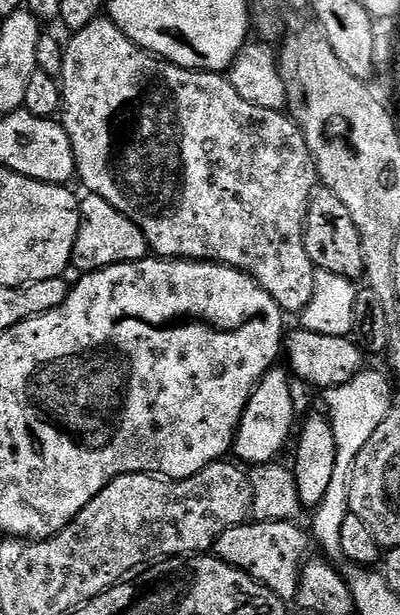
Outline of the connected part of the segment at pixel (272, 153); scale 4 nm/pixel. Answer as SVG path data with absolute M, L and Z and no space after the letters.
M100 16L92 20L92 24L73 31L69 37L70 43L65 43L62 52L60 121L72 144L77 181L82 181L89 193L104 196L104 200L108 200L112 208L124 212L124 216L128 216L128 220L132 220L132 224L136 224L140 232L144 232L151 251L157 257L220 262L234 270L243 270L252 280L256 280L256 284L260 284L260 288L264 288L264 292L268 292L268 296L272 296L272 300L276 300L276 304L283 312L301 312L312 298L316 273L316 267L304 248L302 230L306 227L310 196L319 185L320 179L316 164L312 160L312 152L308 152L308 144L293 117L280 110L269 110L256 104L248 104L248 100L244 100L244 96L240 96L240 92L232 88L229 77L221 73L189 70L149 54L147 50L128 40L128 36L124 36L124 32L109 16Z

